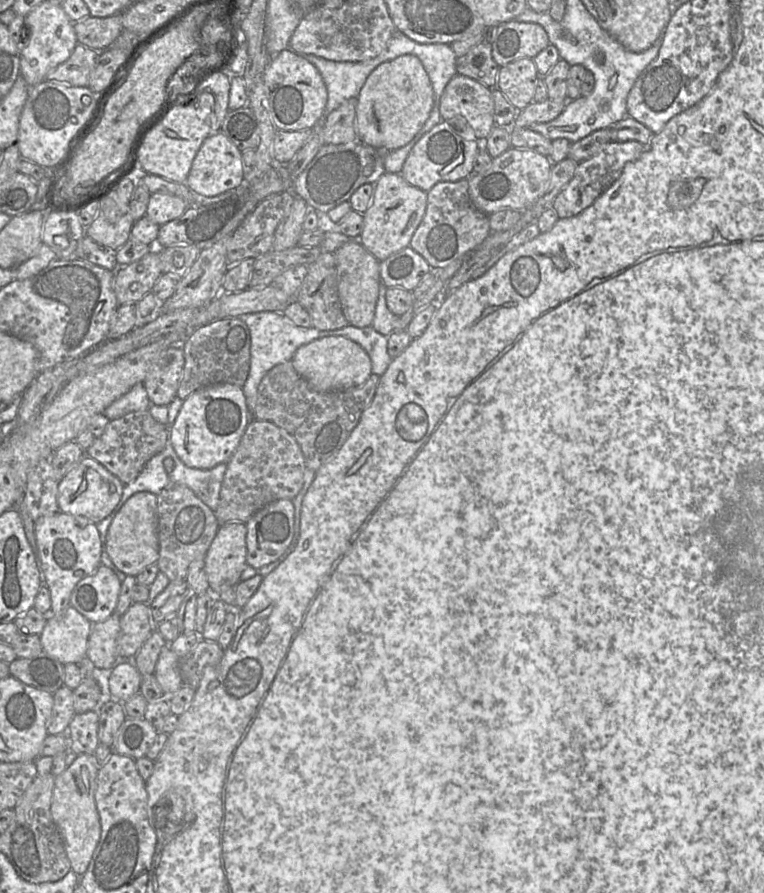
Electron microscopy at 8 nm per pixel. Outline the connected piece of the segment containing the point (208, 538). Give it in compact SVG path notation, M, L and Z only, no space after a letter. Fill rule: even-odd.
M169 483L157 495L158 507L158 568L172 581L186 581L189 565L205 555L215 538L220 524L214 511L189 487Z

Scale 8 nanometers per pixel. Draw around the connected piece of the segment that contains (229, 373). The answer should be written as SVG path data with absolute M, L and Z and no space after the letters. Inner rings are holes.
M225 318L196 328L184 341L185 364L176 396L184 401L201 388L221 383L243 388L250 370L250 348L250 331L241 318Z

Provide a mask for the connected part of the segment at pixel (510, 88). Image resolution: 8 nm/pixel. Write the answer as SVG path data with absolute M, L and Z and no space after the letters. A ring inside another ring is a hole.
M521 58L499 68L496 87L518 110L534 101L540 78L533 59Z

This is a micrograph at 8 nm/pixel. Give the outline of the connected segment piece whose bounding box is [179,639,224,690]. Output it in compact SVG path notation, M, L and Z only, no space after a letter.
M201 639L186 655L179 658L182 685L196 690L205 667L218 664L223 654L224 650L217 641Z

